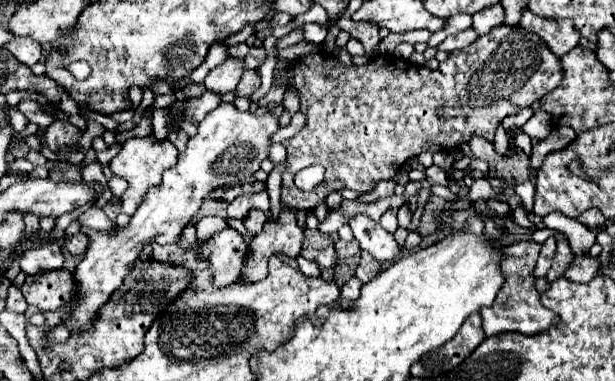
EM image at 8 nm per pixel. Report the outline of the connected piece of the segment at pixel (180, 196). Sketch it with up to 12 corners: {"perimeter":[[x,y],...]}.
{"perimeter":[[219,104],[127,226],[89,230],[51,342],[87,330],[139,248],[177,244],[209,192],[251,180],[277,116]]}

